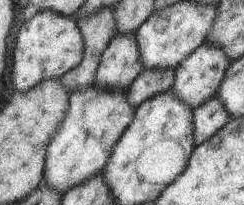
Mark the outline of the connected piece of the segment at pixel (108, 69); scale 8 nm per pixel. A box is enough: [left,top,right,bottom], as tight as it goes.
[93,34,144,92]

